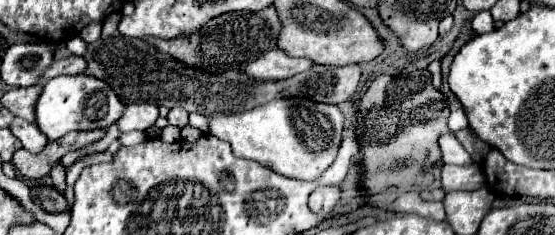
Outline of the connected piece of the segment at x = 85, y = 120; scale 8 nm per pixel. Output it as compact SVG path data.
M87 74L55 76L49 82L45 82L39 94L39 100L35 106L35 124L49 140L57 140L71 130L107 128L113 122L117 122L123 112L125 112L125 106L121 104L121 100L109 88L107 82Z

